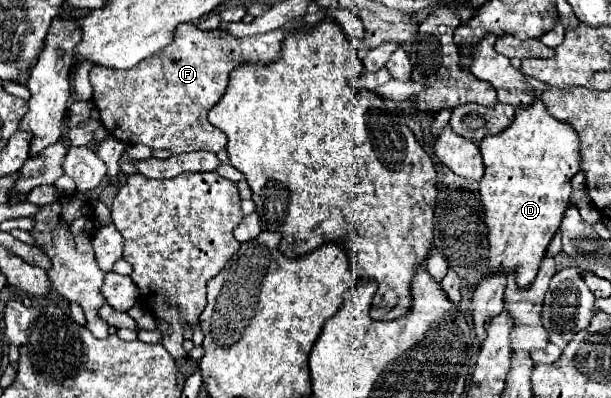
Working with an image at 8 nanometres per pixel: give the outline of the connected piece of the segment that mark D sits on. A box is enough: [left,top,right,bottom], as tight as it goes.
[478,101,580,289]

